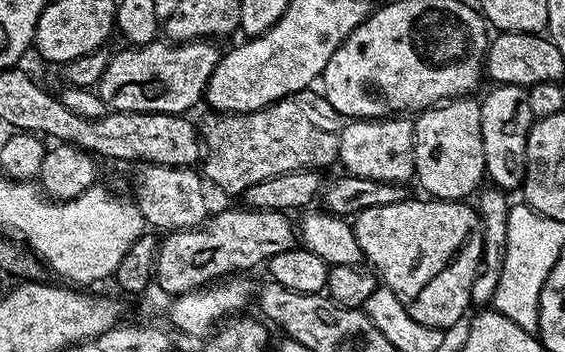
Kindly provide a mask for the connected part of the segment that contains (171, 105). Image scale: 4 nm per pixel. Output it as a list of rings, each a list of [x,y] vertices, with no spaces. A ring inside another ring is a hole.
[[[159,39],[139,45],[126,47],[123,53],[114,53],[110,58],[108,67],[104,67],[104,75],[98,81],[96,91],[100,99],[104,99],[107,110],[116,113],[180,113],[189,114],[190,108],[197,101],[203,100],[208,79],[212,79],[212,71],[216,71],[216,65],[220,56],[213,40],[188,41],[185,43],[171,43],[166,39]]]

